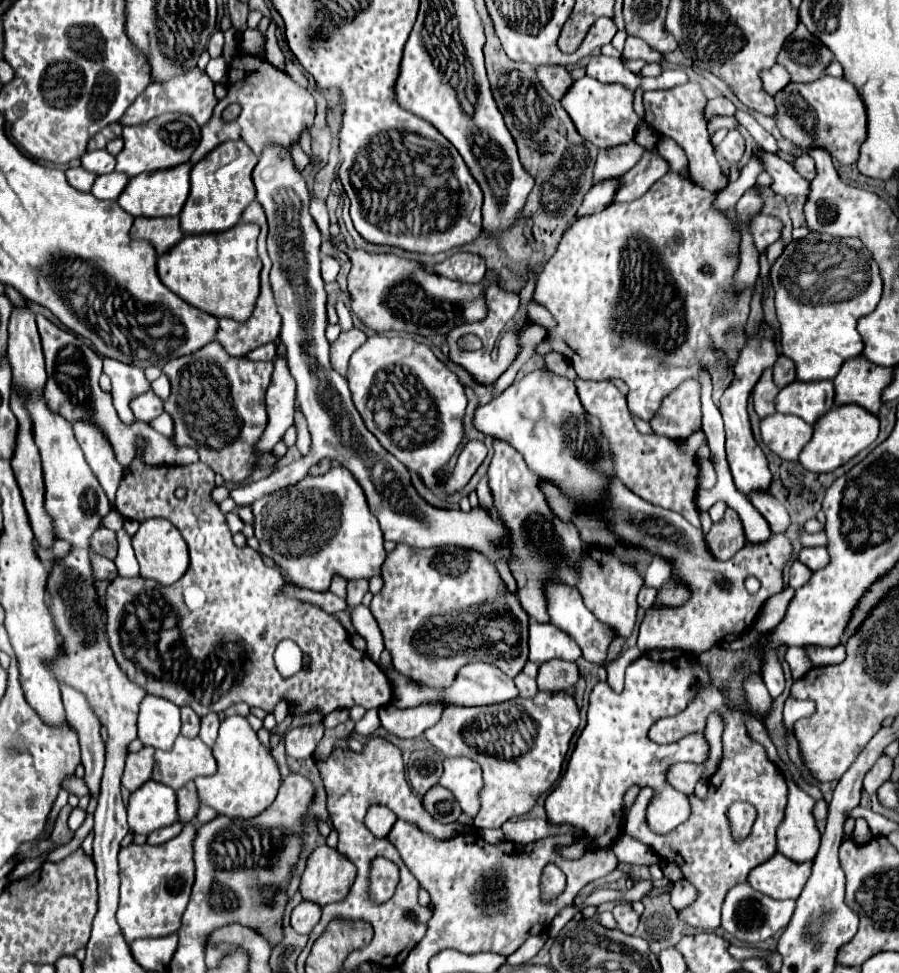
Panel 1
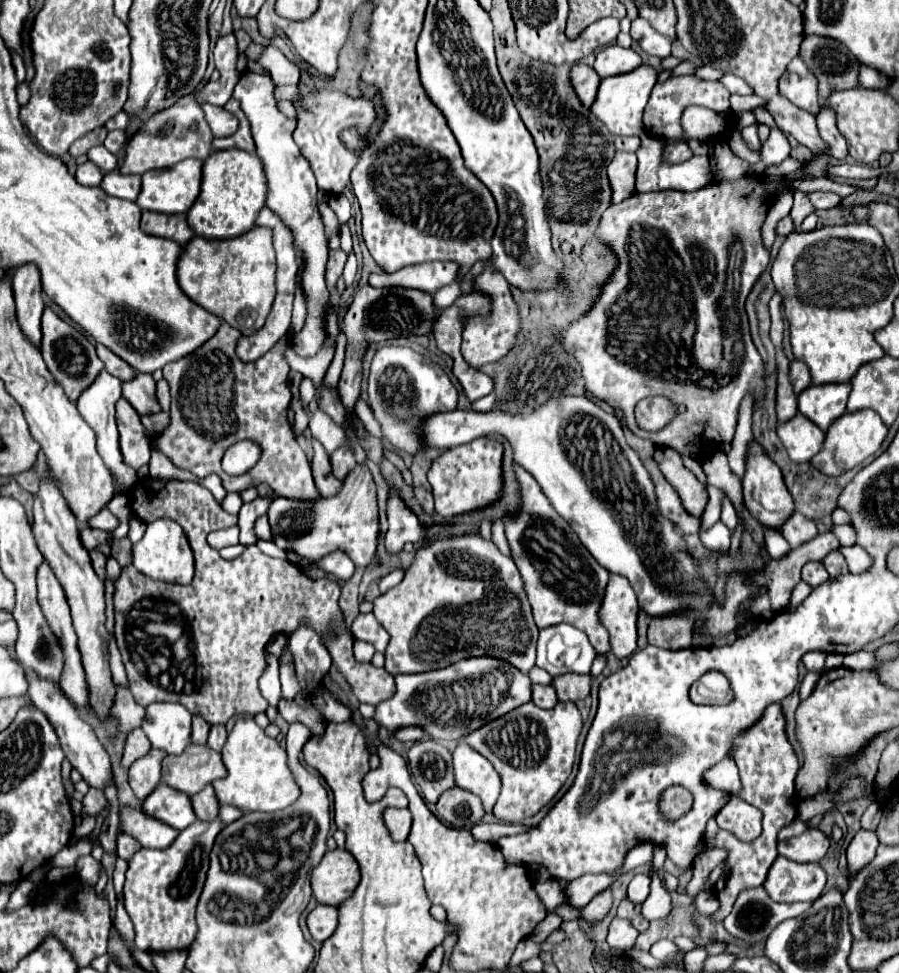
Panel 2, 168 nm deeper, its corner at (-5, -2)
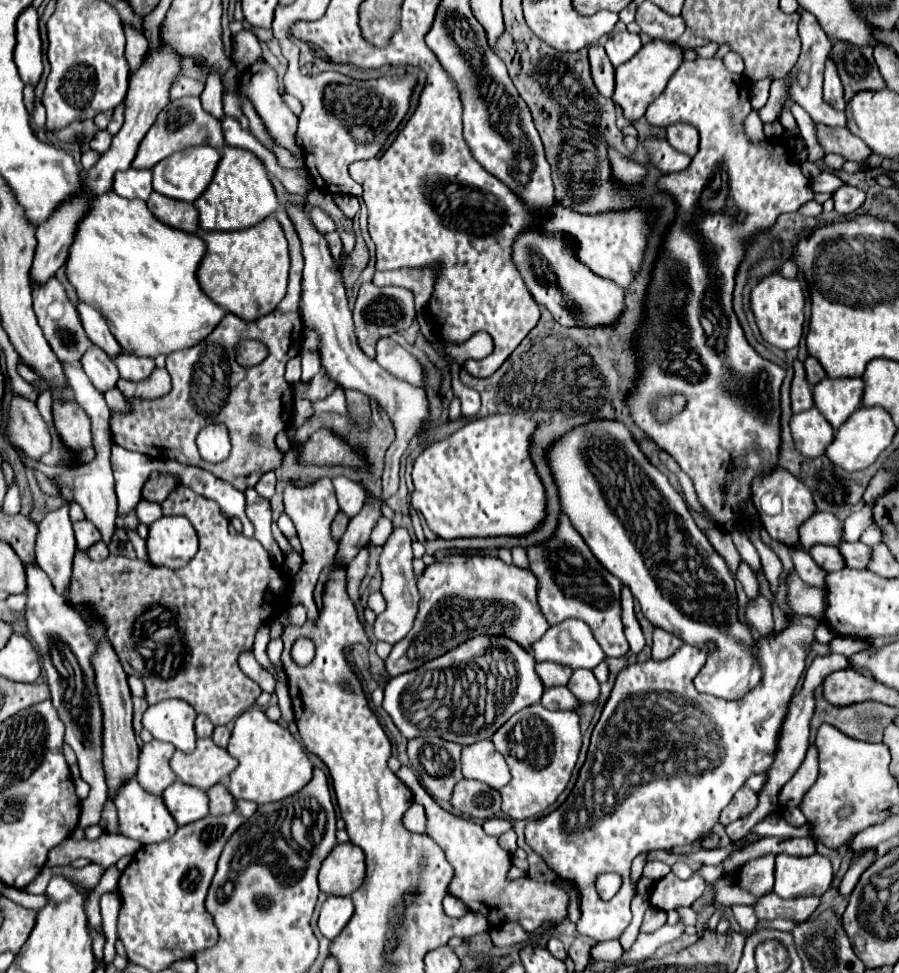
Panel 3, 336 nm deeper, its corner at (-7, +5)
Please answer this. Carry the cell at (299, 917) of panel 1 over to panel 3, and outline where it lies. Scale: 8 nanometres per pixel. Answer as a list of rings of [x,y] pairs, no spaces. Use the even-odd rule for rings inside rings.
[[[330,896],[320,908],[320,918],[318,918],[320,932],[328,940],[334,940],[342,932],[342,928],[348,924],[352,912],[354,912],[354,906],[350,898]]]

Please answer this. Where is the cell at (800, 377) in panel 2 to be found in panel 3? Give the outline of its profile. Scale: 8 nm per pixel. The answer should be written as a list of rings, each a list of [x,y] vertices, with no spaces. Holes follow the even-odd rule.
[[[808,356],[808,358],[804,360],[804,368],[806,368],[806,380],[808,380],[808,384],[812,384],[812,386],[816,386],[816,384],[826,376],[824,368],[820,366],[820,362],[818,362],[816,358],[812,358],[812,356]]]

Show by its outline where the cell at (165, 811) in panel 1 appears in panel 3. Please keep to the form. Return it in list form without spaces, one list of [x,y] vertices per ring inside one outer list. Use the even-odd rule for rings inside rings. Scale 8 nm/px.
[[[180,780],[168,786],[168,790],[162,792],[162,800],[178,826],[196,822],[208,814],[208,796],[204,790],[198,790],[194,786],[188,786]]]

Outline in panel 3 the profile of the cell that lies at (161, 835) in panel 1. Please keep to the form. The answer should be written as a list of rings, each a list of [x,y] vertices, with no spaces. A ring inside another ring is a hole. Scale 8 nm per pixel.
[[[128,778],[112,796],[116,810],[118,810],[118,832],[126,838],[138,840],[140,844],[152,844],[152,842],[164,842],[174,836],[178,824],[168,812],[166,804],[162,802],[160,796],[152,796],[140,788],[136,778]]]

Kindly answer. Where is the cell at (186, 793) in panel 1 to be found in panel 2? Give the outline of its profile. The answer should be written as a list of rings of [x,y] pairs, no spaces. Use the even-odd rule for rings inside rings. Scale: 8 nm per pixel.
[[[204,787],[198,795],[192,797],[192,805],[194,805],[194,813],[198,819],[202,821],[214,821],[218,817],[218,809],[220,809],[220,803],[216,799],[216,793],[214,793],[214,787]]]

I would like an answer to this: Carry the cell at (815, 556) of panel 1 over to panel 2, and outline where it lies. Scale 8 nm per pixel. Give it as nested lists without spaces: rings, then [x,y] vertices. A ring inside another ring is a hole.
[[[834,551],[834,555],[828,555],[824,561],[822,561],[830,573],[830,577],[838,577],[842,575],[842,571],[846,573],[848,571],[848,565],[846,565],[846,559],[840,551]]]

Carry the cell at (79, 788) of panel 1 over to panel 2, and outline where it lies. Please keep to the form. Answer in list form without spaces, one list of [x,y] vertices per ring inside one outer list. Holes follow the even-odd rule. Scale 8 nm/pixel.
[[[90,787],[90,791],[84,795],[84,801],[82,801],[82,815],[92,815],[92,817],[98,817],[100,811],[106,809],[106,797],[102,791]]]

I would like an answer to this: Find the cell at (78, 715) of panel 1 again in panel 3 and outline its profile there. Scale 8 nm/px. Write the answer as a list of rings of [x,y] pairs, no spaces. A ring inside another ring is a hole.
[[[68,506],[44,516],[44,520],[38,524],[34,550],[38,566],[48,574],[56,592],[64,596],[64,588],[68,588],[68,580],[72,578],[72,558],[76,554]]]

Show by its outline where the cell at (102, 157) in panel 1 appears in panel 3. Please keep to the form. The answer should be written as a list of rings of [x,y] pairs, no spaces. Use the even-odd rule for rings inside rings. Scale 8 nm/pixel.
[[[100,130],[100,132],[92,138],[90,148],[96,150],[98,154],[104,154],[104,152],[110,148],[110,140],[112,140],[112,136],[110,136],[106,130]]]

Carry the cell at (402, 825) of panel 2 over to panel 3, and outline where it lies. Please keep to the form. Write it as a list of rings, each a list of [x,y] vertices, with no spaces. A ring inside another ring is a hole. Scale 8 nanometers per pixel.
[[[412,804],[408,808],[408,812],[404,814],[404,828],[408,828],[410,832],[418,832],[422,834],[426,828],[426,816],[424,816],[424,808],[420,804]]]

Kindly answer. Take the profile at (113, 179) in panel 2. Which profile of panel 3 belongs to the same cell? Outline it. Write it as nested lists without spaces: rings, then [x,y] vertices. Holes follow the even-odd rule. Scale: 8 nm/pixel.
[[[128,168],[124,172],[116,172],[112,190],[122,198],[142,198],[148,200],[152,192],[152,172]]]

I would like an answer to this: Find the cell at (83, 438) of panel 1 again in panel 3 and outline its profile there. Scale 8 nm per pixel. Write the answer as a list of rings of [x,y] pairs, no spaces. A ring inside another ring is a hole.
[[[92,346],[84,356],[82,356],[82,370],[86,372],[86,376],[90,378],[90,382],[94,384],[94,388],[98,392],[106,392],[110,388],[116,388],[116,382],[120,378],[118,368],[112,360],[108,360],[108,354],[104,350],[100,350],[98,346]]]

